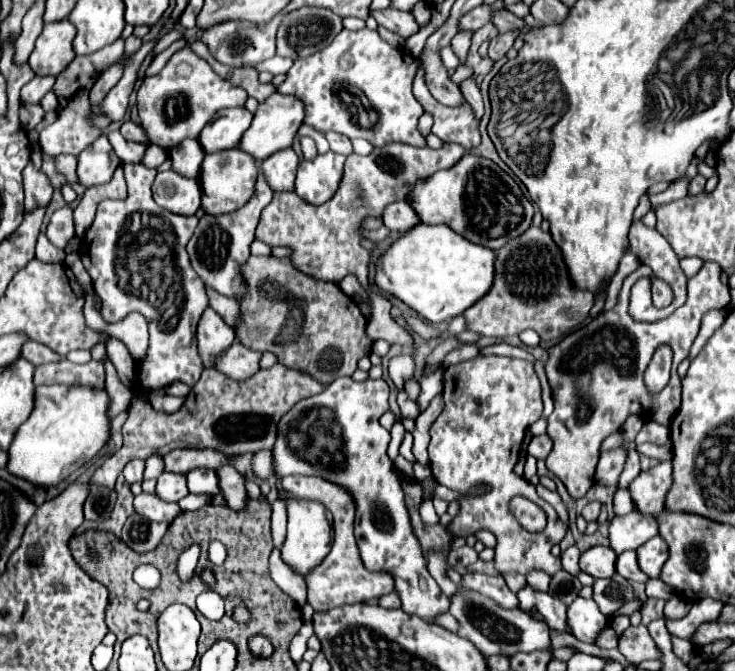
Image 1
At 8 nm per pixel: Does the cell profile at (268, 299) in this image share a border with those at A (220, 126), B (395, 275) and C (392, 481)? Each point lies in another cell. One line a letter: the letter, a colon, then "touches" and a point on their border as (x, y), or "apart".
A: apart
B: apart
C: touches (337, 378)

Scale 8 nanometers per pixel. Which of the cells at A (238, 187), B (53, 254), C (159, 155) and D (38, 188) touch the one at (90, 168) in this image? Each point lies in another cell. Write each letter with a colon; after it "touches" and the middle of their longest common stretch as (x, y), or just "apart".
A: apart
B: apart
C: apart
D: apart

